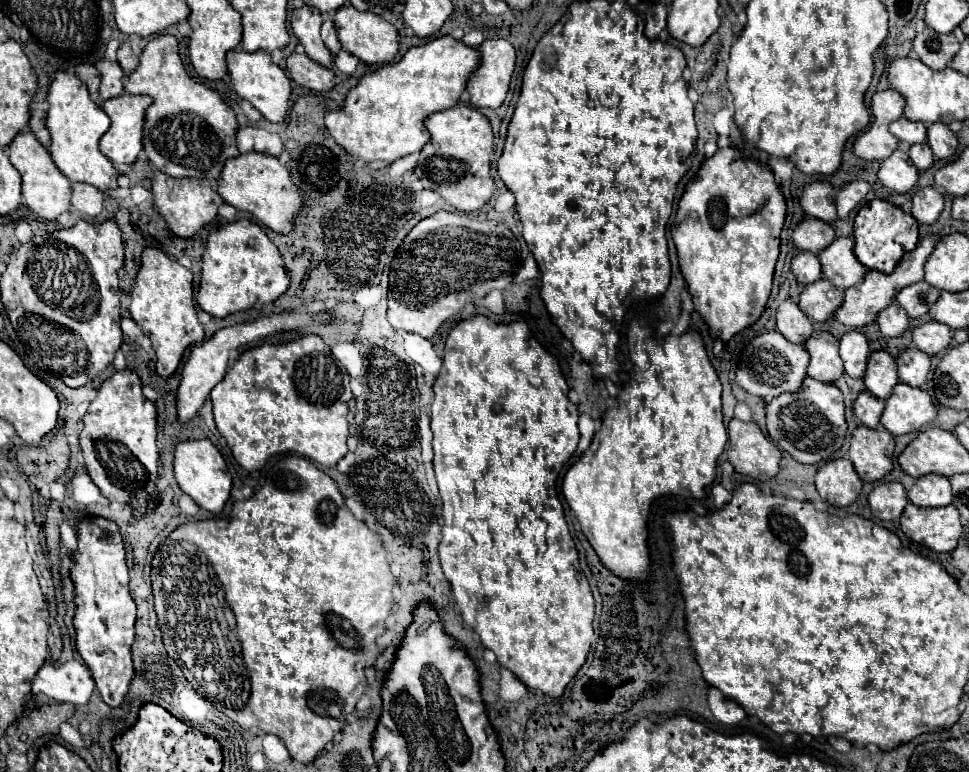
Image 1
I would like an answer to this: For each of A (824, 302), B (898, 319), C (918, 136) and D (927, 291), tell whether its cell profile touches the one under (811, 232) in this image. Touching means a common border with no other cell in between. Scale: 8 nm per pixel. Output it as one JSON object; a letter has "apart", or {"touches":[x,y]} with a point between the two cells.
{"A":"apart","B":"apart","C":"apart","D":"apart"}

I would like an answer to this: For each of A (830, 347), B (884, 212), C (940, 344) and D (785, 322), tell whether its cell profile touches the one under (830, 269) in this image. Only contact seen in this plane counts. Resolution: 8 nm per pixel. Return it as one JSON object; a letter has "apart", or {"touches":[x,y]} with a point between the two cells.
{"A":"apart","B":{"touches":[855,255]},"C":"apart","D":"apart"}

